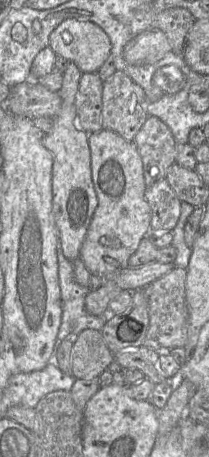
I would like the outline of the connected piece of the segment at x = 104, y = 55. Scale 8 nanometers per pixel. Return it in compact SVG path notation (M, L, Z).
M66 19L49 36L55 54L77 65L82 73L97 73L111 54L107 33L90 21Z

